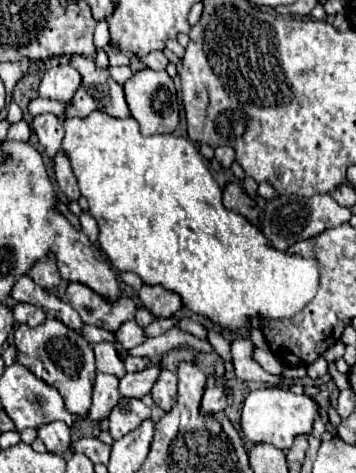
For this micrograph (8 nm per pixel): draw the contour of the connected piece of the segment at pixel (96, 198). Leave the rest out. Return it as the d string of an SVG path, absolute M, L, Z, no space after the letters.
M94 111L90 113L86 119L64 119L64 141L62 141L62 149L68 153L74 175L78 179L78 187L80 193L88 199L90 205L90 215L96 219L98 227L100 227L100 247L104 249L106 257L110 259L110 263L114 263L114 267L118 271L132 271L136 273L146 285L162 285L168 291L174 291L182 297L182 305L200 315L206 317L208 321L212 321L216 327L220 327L222 331L230 331L236 333L240 329L246 329L250 325L252 319L286 319L286 317L294 317L298 311L302 311L316 295L316 287L320 281L320 267L316 263L316 259L312 257L300 257L300 255L292 255L288 251L276 251L272 249L272 245L268 245L268 239L264 237L264 233L252 225L250 221L244 221L244 217L240 217L238 213L232 213L230 209L224 209L222 205L222 189L220 185L214 181L212 173L208 171L208 167L204 165L198 149L194 147L194 143L190 139L184 137L176 137L176 135L142 135L140 133L140 125L136 125L136 121L132 121L132 117L128 119L114 119L102 111Z

